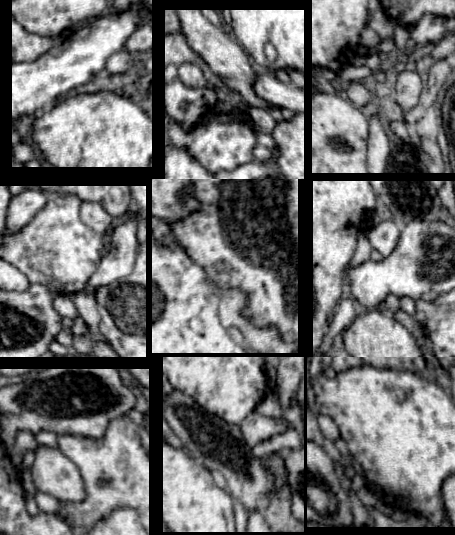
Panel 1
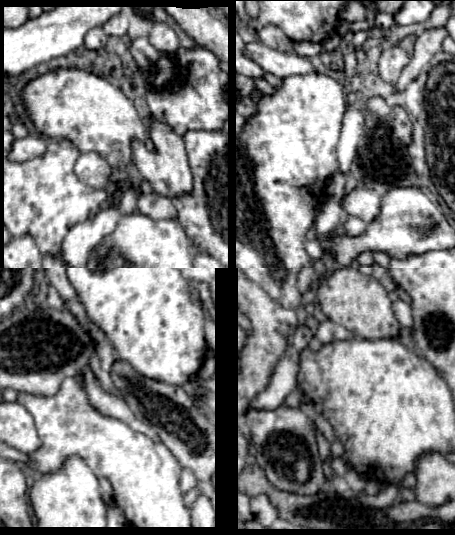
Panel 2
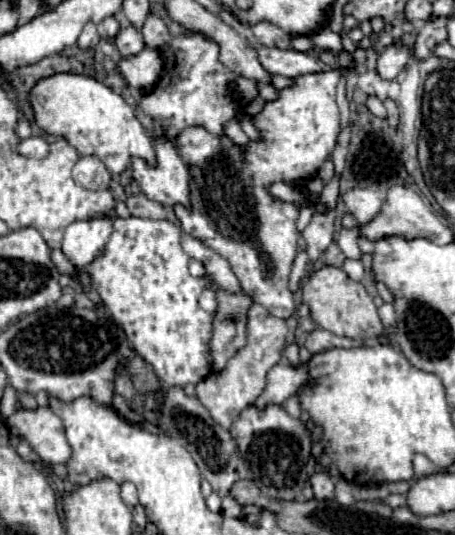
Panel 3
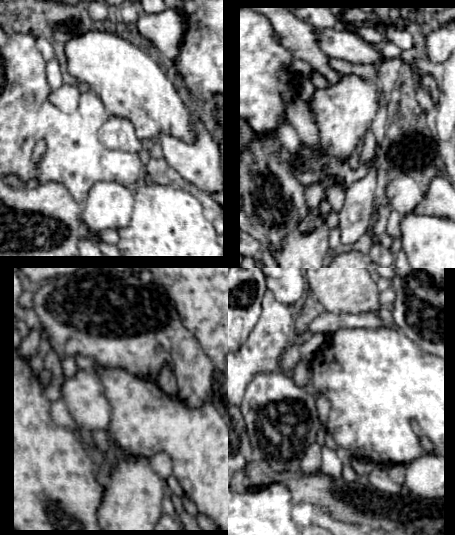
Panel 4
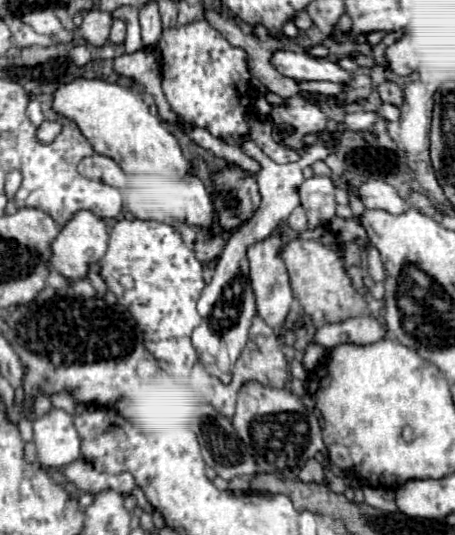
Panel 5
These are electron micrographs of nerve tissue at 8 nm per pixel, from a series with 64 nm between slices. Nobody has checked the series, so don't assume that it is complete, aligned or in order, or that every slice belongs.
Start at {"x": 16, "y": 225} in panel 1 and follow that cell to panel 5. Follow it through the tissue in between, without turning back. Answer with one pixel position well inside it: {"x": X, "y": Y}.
{"x": 47, "y": 132}

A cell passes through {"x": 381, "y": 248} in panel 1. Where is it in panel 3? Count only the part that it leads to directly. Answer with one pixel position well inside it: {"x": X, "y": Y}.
{"x": 364, "y": 204}

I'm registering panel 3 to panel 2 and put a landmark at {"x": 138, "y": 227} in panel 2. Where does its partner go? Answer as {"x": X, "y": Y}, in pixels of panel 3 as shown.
{"x": 133, "y": 225}

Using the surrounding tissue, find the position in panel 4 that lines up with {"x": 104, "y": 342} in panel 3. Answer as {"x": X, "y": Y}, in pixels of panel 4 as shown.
{"x": 145, "y": 307}

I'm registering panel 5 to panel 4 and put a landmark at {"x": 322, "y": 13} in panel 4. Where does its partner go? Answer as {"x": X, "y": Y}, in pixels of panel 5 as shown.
{"x": 264, "y": 31}

